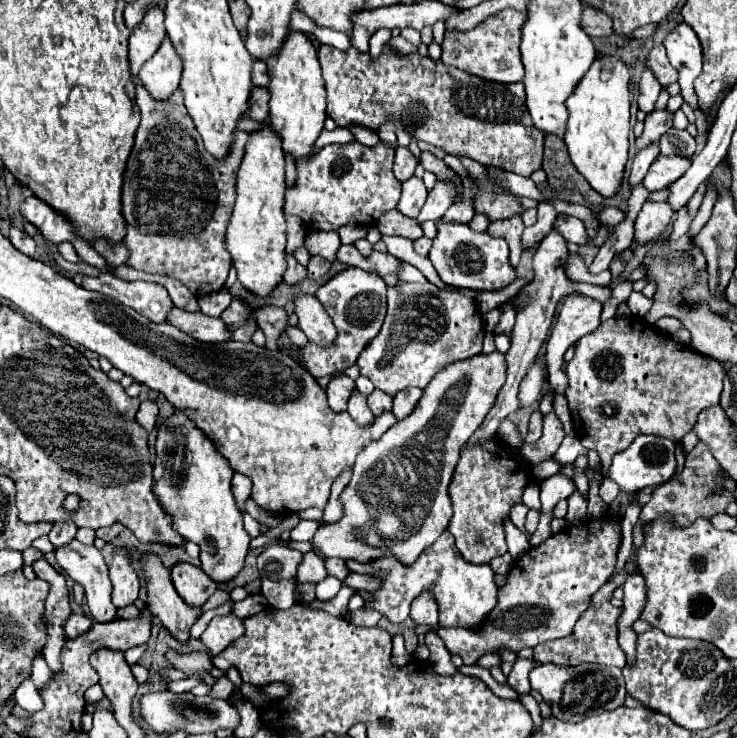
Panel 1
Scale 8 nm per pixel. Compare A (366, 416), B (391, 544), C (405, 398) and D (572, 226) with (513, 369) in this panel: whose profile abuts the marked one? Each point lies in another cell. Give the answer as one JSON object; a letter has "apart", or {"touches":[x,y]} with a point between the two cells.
{"A":"apart","B":{"touches":[494,401]},"C":"apart","D":{"touches":[561,234]}}

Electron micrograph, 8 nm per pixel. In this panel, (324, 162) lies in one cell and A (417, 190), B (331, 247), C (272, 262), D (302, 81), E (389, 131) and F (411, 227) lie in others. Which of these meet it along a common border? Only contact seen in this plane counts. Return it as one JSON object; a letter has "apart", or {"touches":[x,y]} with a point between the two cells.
{"A":{"touches":[400,195]},"B":{"touches":[322,229]},"C":{"touches":[283,201]},"D":{"touches":[305,157]},"E":{"touches":[387,144]},"F":{"touches":[383,214]}}

